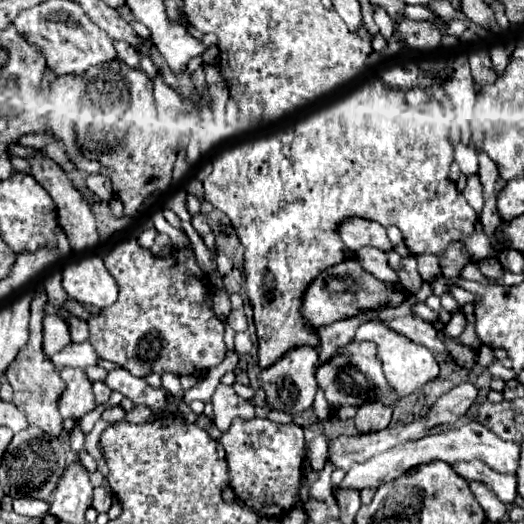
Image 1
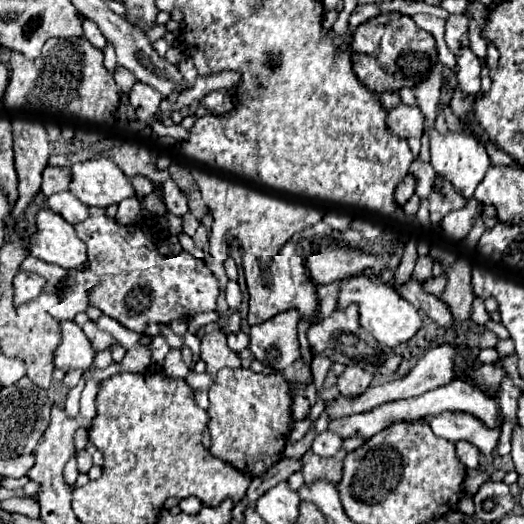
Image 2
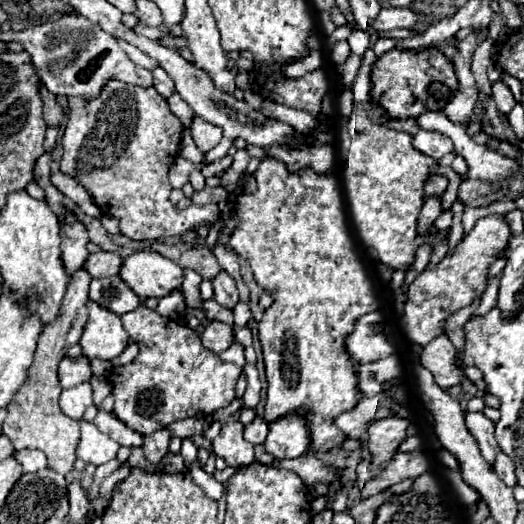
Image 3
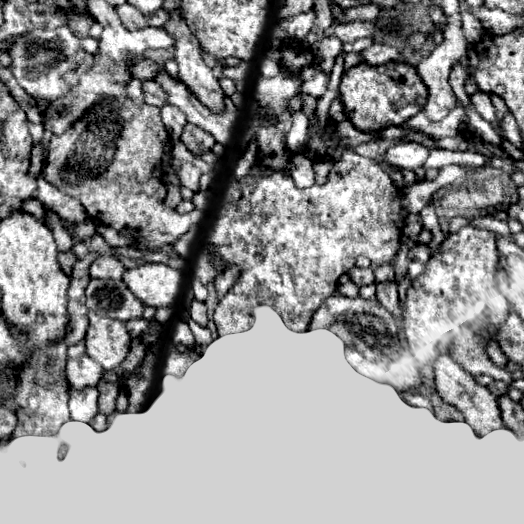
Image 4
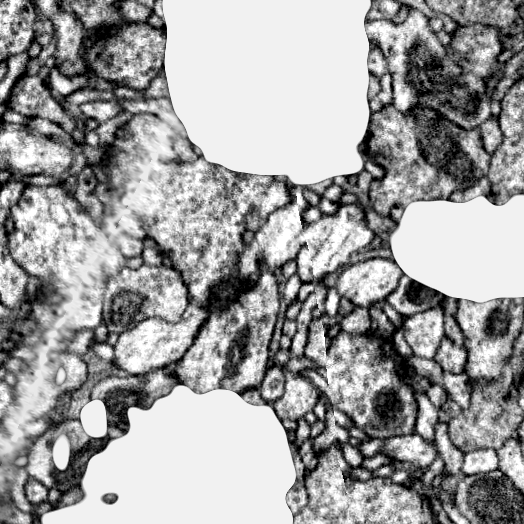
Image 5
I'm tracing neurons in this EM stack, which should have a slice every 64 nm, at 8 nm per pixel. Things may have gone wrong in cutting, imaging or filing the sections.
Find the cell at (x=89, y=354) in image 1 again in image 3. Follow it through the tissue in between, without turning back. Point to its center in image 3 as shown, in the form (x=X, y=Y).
(x=74, y=401)

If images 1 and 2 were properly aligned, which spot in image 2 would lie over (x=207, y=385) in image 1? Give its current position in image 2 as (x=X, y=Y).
(x=198, y=332)

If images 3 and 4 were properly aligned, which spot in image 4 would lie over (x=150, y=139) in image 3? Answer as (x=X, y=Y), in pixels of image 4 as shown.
(x=141, y=146)

